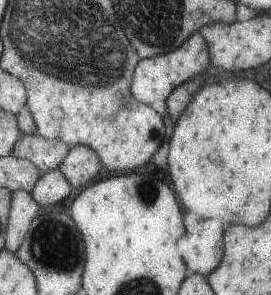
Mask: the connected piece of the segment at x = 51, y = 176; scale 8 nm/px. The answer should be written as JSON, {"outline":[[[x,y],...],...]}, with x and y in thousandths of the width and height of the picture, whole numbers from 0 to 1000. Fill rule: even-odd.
{"outline":[[[210,573],[148,590],[111,658],[140,698],[166,702],[196,688],[225,685],[255,654],[266,627]]]}

